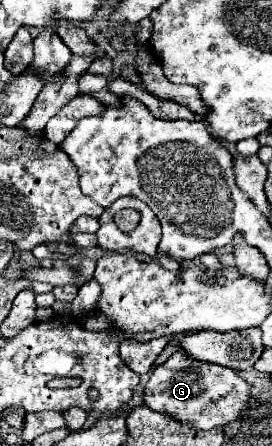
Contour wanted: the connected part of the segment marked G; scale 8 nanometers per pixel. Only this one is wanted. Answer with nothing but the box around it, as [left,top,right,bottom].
[144,352,250,430]

